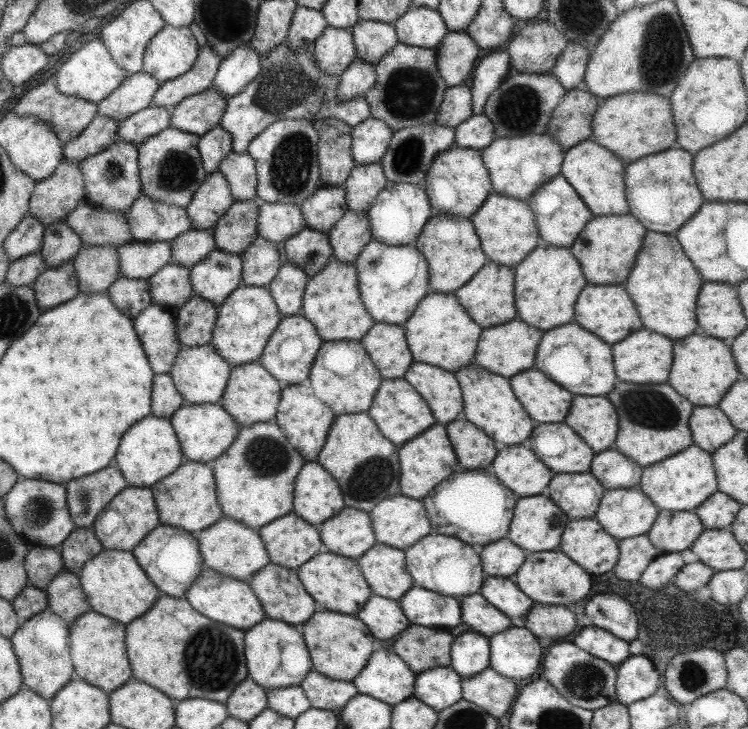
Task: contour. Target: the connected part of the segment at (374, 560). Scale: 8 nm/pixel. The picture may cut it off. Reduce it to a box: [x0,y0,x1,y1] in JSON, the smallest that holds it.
[355,542,413,601]

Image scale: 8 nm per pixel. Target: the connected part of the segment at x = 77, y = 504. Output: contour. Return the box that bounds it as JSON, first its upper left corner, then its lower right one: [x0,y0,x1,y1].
[63,463,128,529]

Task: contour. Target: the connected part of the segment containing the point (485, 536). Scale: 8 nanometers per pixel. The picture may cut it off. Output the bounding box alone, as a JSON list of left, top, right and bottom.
[421,470,518,547]

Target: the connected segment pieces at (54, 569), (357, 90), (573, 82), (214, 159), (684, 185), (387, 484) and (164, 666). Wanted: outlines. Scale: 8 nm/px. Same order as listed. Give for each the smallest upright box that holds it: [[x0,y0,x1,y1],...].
[[23,546,64,590],[335,57,374,103],[550,44,590,91],[197,125,231,174],[624,148,705,234],[315,412,400,514],[124,594,248,704]]

